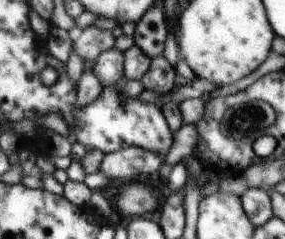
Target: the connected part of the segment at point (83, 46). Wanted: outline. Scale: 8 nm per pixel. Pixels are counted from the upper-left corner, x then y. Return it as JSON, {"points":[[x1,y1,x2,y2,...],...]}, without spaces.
{"points":[[93,24,73,42,73,49,85,61,95,61,104,51,114,48,116,40,113,31,98,29]]}

